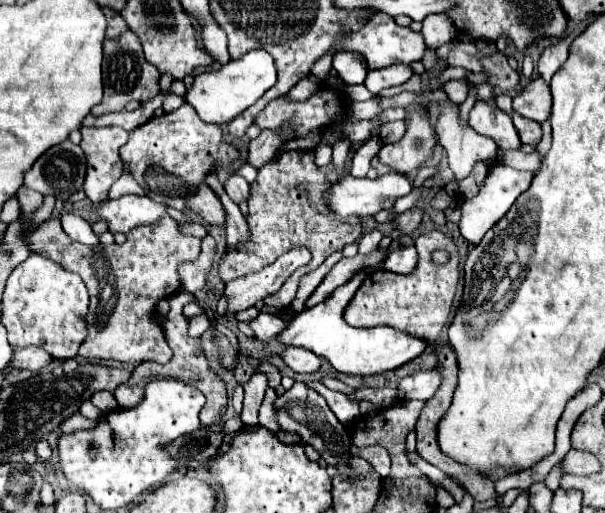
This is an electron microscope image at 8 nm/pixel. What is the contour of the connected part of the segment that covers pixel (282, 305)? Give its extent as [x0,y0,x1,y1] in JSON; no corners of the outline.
[218,150,362,310]

